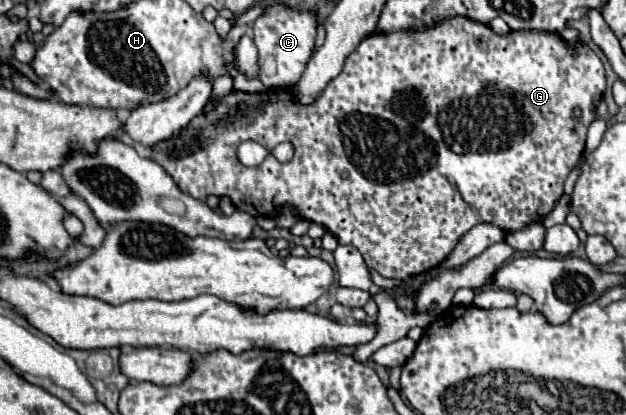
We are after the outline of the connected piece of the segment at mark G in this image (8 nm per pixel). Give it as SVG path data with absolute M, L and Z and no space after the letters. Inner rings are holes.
M448 17L440 21L436 27L428 27L424 31L406 29L406 31L392 31L392 33L372 33L366 39L360 41L360 45L346 57L344 67L338 77L334 77L322 95L310 103L302 105L294 97L294 89L282 91L278 89L266 89L260 93L246 93L232 89L222 99L214 101L214 109L200 111L174 139L164 139L162 143L156 143L150 149L150 159L154 159L180 187L180 191L206 201L210 195L216 197L230 197L234 207L240 211L250 213L252 217L278 217L282 207L294 207L296 213L302 219L308 219L312 223L318 223L330 231L340 245L354 245L368 267L374 267L382 277L392 279L404 279L408 275L424 273L436 265L440 265L450 251L458 245L460 237L470 231L478 223L492 223L502 227L504 231L516 231L528 223L542 221L554 207L554 203L562 197L562 187L570 171L576 167L584 143L586 143L586 129L590 121L586 121L586 113L594 113L594 93L596 99L602 97L606 89L606 77L604 67L598 55L582 45L578 49L578 55L574 55L562 37L554 33L542 33L542 31L510 31L508 35L496 35L488 25L476 23L466 17ZM574 109L580 109L580 117L574 115ZM252 139L272 151L282 141L290 141L294 145L294 157L288 163L280 163L272 153L254 169L244 167L238 157L236 149L242 141Z

